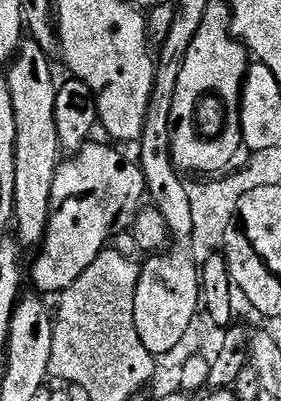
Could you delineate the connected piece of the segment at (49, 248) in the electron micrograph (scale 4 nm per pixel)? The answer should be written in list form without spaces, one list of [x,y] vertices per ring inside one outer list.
[[[89,142],[75,152],[69,163],[61,162],[56,171],[48,232],[39,248],[40,256],[32,267],[37,292],[59,293],[78,281],[100,252],[109,246],[112,227],[131,228],[145,202],[144,174],[139,162],[120,159],[114,148],[96,142]]]

